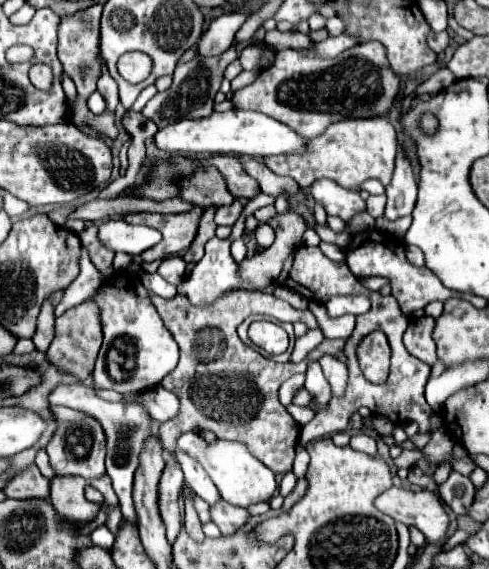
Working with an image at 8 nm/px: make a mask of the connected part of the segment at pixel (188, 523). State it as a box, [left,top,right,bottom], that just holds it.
[185,500,205,542]

